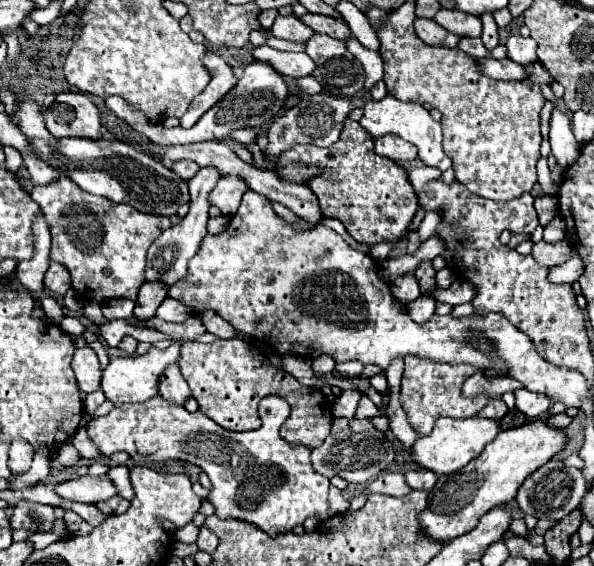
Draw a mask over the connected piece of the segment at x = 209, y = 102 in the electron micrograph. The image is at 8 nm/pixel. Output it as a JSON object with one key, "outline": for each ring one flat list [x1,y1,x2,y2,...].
{"outline":[[209,49,203,57,203,63,211,75,211,81,205,87,205,91,191,101,187,113,181,117,181,127,193,127,199,121,199,117,207,109,211,109,217,101,221,101,231,91,231,87,239,81,239,75,233,71,231,65,227,65,223,61,223,57,219,53]]}

